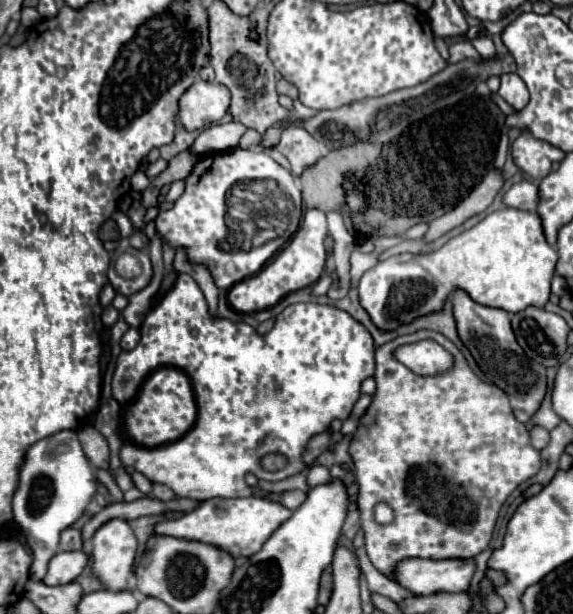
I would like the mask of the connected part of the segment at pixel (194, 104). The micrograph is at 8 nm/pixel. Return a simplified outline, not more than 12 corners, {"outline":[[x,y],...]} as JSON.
{"outline":[[198,80],[180,98],[188,132],[226,114],[226,86]]}

